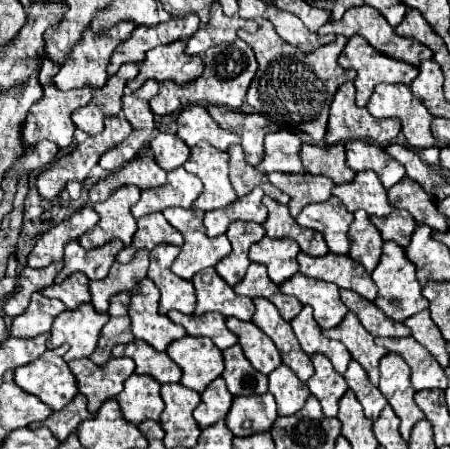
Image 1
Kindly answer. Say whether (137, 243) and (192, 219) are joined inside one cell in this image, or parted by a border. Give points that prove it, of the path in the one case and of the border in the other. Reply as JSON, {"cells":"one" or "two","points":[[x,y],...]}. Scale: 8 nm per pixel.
{"cells":"two","points":[[162,212],[164,218],[176,230],[182,233],[184,243],[180,247]]}

